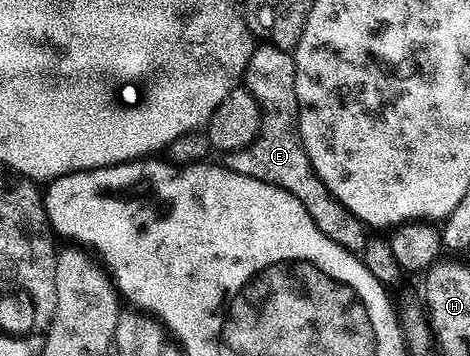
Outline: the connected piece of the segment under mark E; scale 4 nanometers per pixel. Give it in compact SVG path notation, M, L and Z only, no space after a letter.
M267 41L253 46L252 56L244 69L242 86L261 109L260 128L248 146L229 151L223 156L223 166L234 173L242 173L246 177L254 177L258 181L286 189L286 193L302 201L314 225L318 225L318 229L322 229L330 241L342 245L347 251L363 252L366 238L363 224L333 197L330 189L326 189L324 182L314 173L310 157L300 139L298 97L294 93L295 68L296 60L292 51L283 51Z

